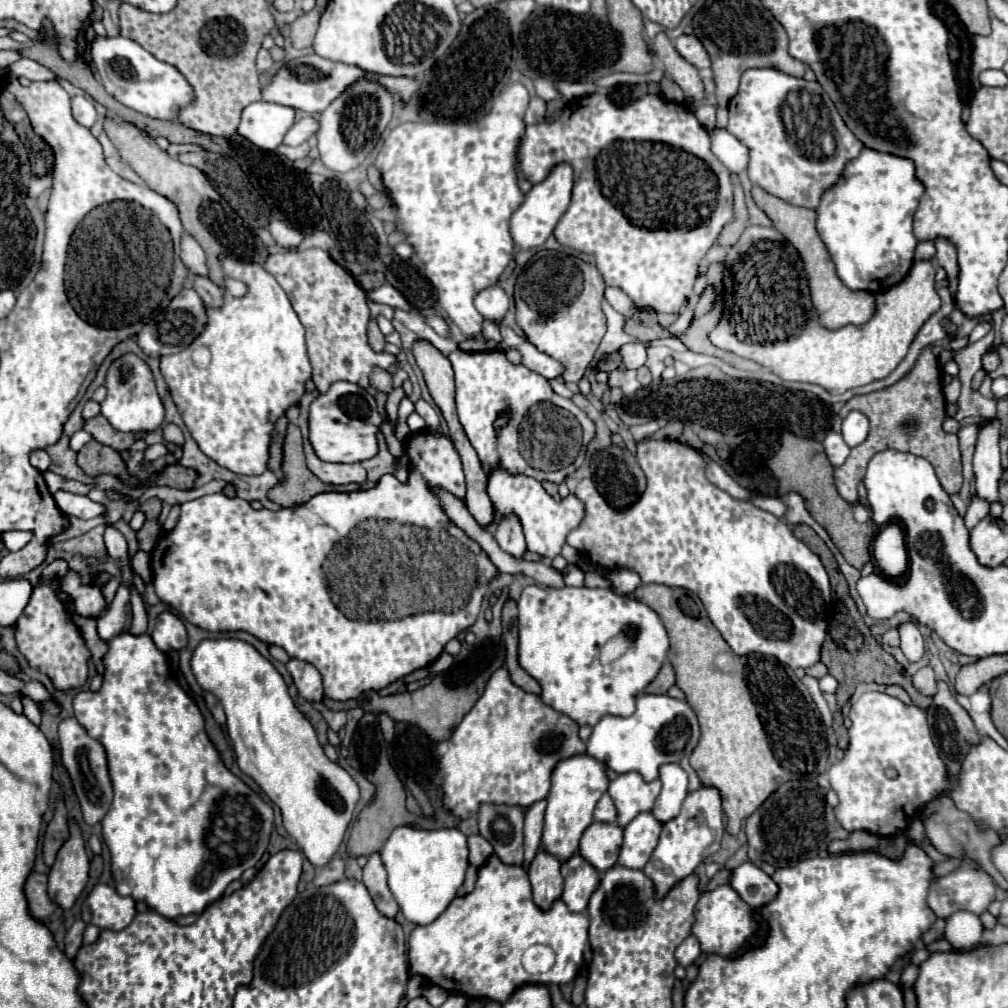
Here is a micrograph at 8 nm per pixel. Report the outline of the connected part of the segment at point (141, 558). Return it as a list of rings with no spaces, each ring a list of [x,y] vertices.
[[[138,551],[132,557],[132,567],[134,571],[142,577],[144,583],[152,583],[152,569],[150,569],[150,553],[146,551]]]

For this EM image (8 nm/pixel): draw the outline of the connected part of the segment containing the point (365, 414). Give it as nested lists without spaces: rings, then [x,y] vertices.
[[[336,381],[326,393],[320,393],[310,405],[310,445],[322,461],[356,463],[378,453],[378,431],[382,417],[376,409],[376,399],[356,383]]]

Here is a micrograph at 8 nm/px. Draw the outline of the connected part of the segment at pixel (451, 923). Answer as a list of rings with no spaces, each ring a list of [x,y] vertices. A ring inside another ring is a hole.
[[[492,855],[484,867],[478,871],[478,881],[472,893],[456,897],[452,905],[432,923],[416,927],[408,939],[408,959],[412,975],[422,975],[432,983],[444,987],[450,993],[462,993],[466,997],[488,997],[498,1003],[504,1003],[518,987],[530,983],[556,983],[564,985],[574,981],[580,965],[584,947],[588,945],[588,917],[584,913],[572,913],[562,901],[554,901],[552,909],[542,911],[532,901],[532,891],[528,875],[522,867],[504,865],[496,855]],[[530,945],[548,945],[554,949],[556,963],[544,975],[530,975],[522,967],[522,953]]]

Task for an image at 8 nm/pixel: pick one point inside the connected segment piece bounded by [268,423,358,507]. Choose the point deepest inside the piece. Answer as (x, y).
(299, 484)

